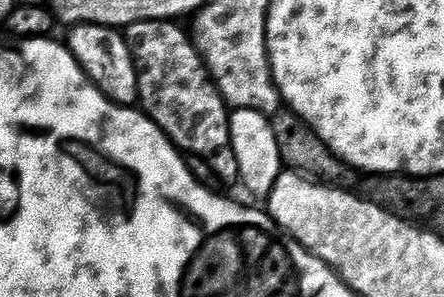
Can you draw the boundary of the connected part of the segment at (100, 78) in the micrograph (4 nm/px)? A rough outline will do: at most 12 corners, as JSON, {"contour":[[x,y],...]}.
{"contour":[[82,22],[66,45],[97,88],[135,107],[140,71],[119,29]]}

